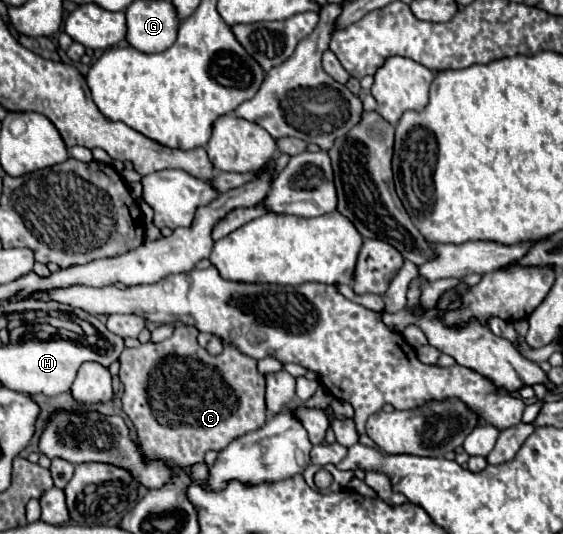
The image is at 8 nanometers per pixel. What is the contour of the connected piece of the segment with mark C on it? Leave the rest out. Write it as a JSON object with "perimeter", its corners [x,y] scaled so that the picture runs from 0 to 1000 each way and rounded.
{"perimeter":[[[316,607],[309,625],[284,644],[252,644],[245,652],[224,652],[213,667],[213,715],[220,719],[217,768],[234,787],[245,831],[259,858],[288,861],[306,880],[334,880],[345,869],[362,865],[369,843],[398,843],[409,824],[458,805],[472,790],[469,757],[469,704],[455,693],[455,674],[430,663],[419,648],[401,644],[398,655],[377,667],[348,637],[352,618],[345,610]]]}

